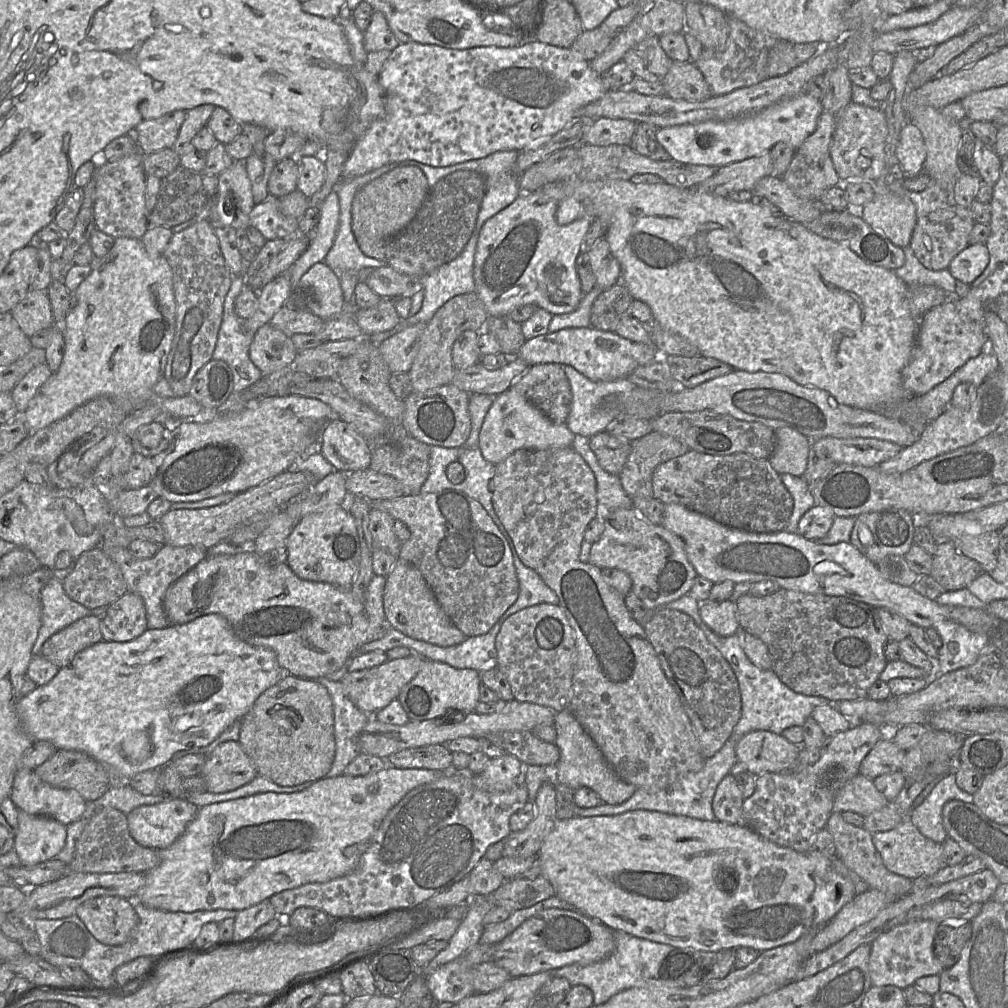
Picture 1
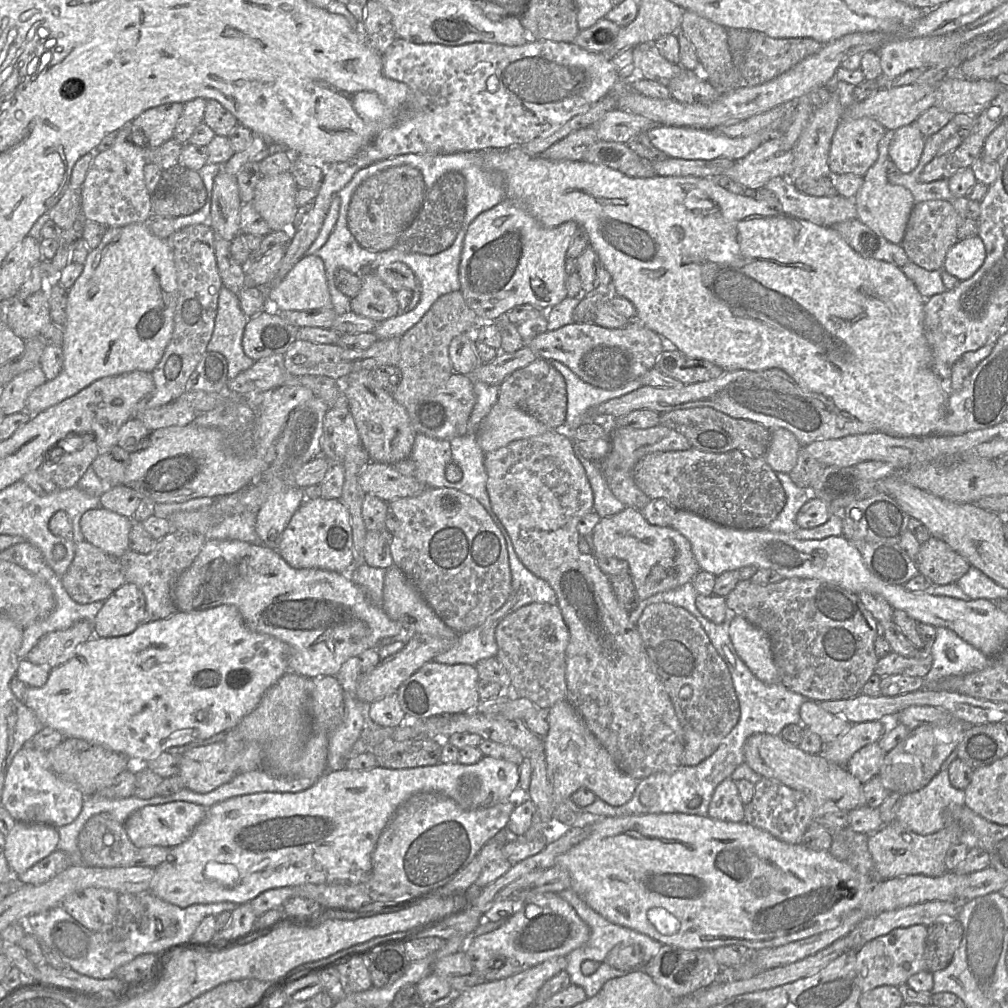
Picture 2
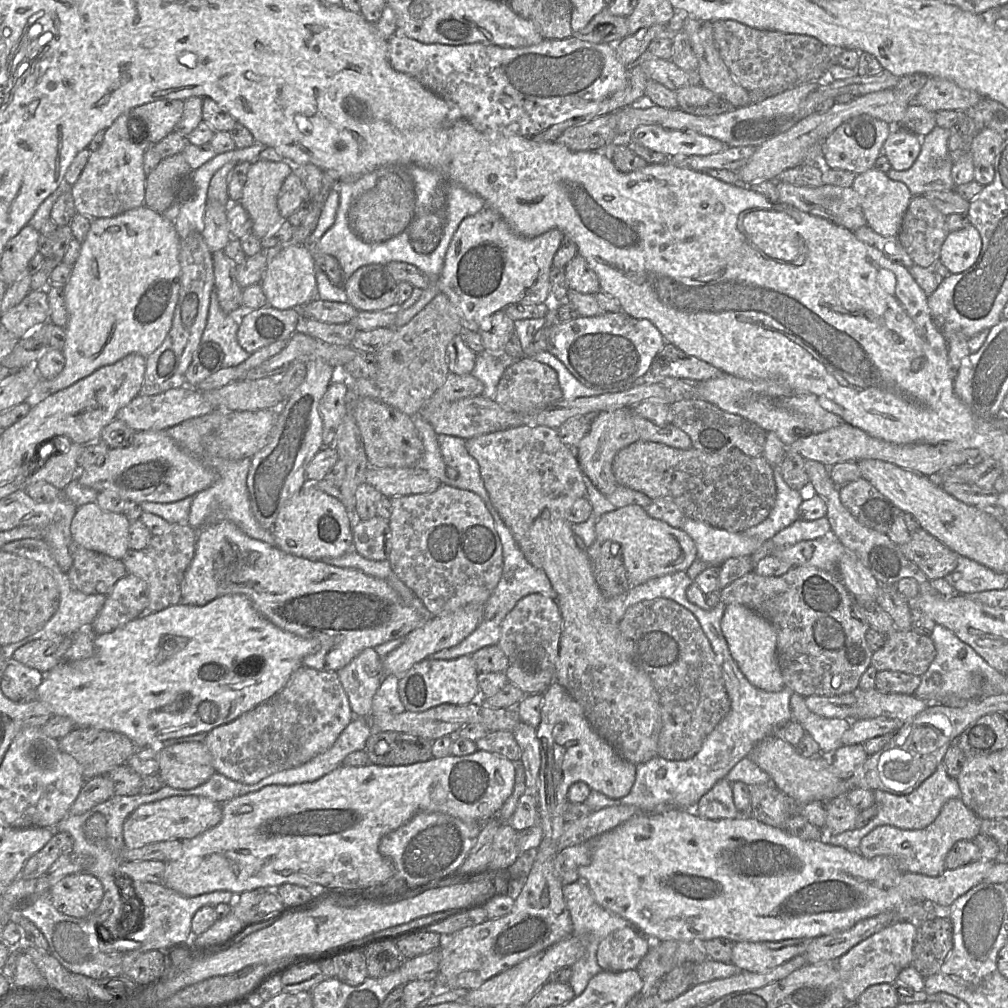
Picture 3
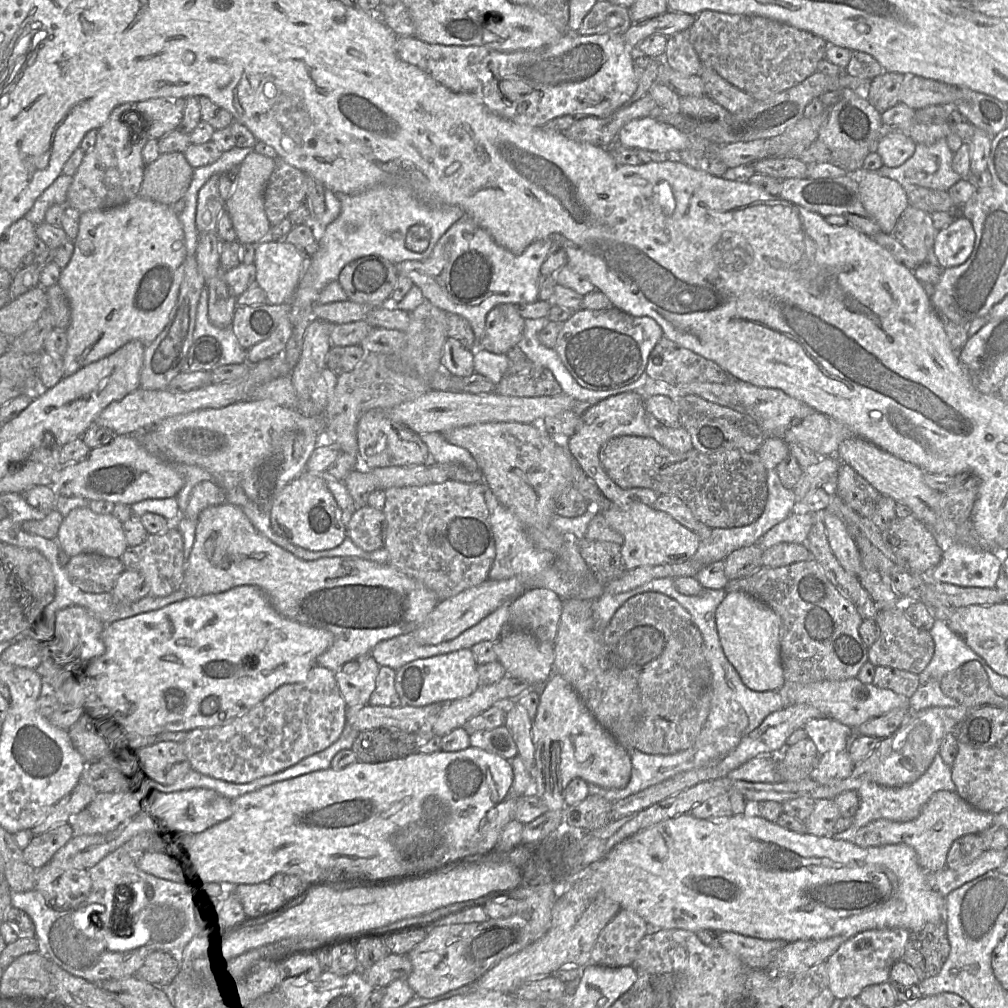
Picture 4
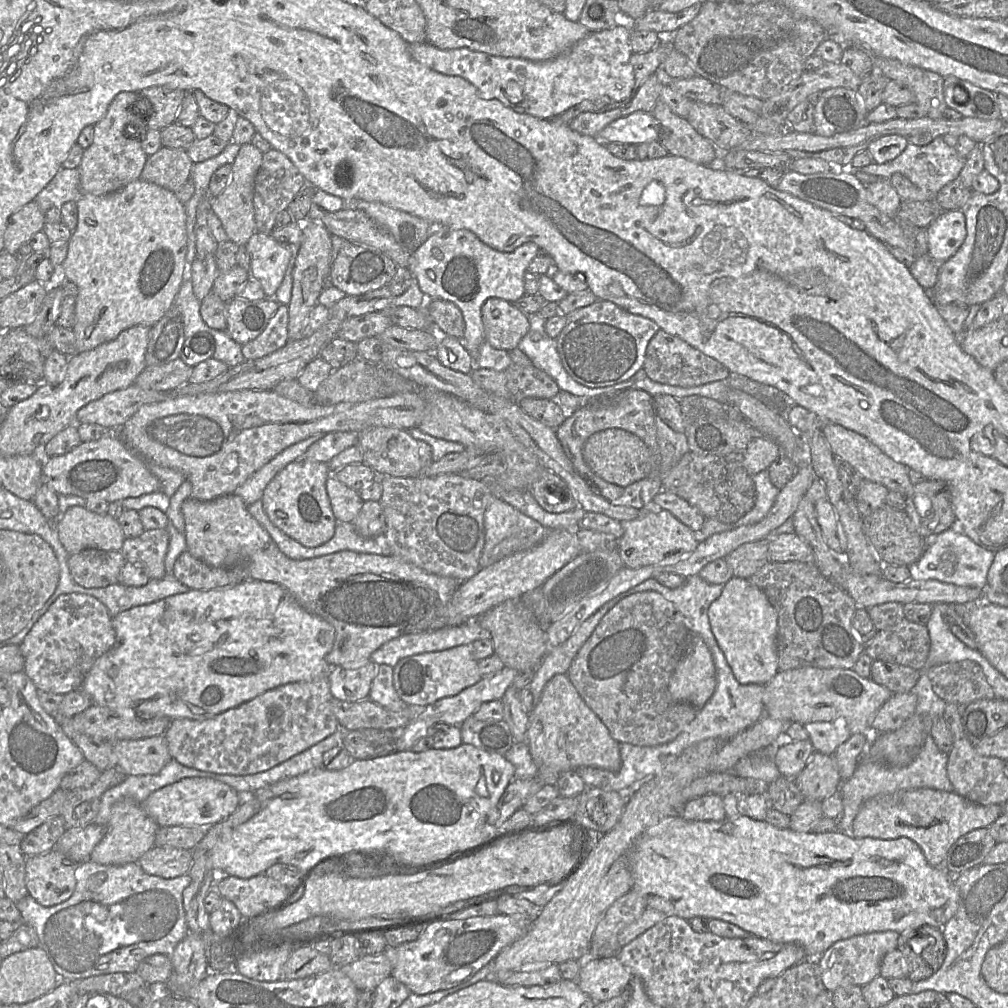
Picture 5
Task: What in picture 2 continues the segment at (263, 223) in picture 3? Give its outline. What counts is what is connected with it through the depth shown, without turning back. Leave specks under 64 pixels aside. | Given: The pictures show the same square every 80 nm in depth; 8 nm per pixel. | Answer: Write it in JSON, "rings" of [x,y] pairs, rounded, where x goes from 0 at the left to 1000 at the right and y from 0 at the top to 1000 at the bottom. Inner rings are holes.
{"rings":[[[289,171],[261,175],[255,182],[250,203],[270,229],[289,224],[296,208],[296,187]]]}

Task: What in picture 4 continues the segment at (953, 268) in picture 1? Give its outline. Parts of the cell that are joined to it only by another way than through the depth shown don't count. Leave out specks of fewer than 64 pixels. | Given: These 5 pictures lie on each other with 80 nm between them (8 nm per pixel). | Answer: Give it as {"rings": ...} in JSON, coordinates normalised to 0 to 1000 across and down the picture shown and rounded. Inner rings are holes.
{"rings":[[[950,211],[949,216],[939,225],[931,229],[925,251],[929,254],[935,267],[955,262],[963,253],[967,241],[967,229],[958,215]]]}

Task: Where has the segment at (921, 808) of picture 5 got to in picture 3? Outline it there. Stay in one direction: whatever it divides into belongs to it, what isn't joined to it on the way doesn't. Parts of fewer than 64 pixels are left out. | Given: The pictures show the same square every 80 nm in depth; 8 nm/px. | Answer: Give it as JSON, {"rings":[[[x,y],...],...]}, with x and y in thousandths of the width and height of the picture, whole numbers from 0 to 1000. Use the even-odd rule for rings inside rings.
{"rings":[[[952,792],[941,793],[930,812],[919,821],[899,823],[884,818],[867,821],[853,835],[853,847],[859,851],[880,849],[893,866],[910,866],[932,869],[938,861],[938,853],[943,841],[952,833],[965,833],[972,827],[974,813],[960,802]]]}

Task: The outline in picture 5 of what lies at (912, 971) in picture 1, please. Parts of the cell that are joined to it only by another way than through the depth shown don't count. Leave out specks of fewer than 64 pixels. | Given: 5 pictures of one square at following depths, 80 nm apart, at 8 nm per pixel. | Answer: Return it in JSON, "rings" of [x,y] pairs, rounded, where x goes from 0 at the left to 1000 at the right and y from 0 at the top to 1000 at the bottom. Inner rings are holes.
{"rings":[[[889,924],[866,925],[846,929],[844,931],[832,933],[825,937],[813,950],[806,953],[811,953],[814,963],[814,970],[819,982],[825,985],[832,979],[850,977],[853,979],[863,975],[866,971],[873,968],[874,956],[878,947],[890,941],[893,926]]]}

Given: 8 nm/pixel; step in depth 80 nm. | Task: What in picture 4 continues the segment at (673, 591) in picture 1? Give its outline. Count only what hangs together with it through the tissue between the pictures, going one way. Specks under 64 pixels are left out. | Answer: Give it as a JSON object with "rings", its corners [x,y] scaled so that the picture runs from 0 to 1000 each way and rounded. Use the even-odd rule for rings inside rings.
{"rings":[[[627,499],[598,507],[603,521],[618,534],[616,553],[621,565],[637,562],[652,562],[679,558],[690,549],[694,535],[689,528],[679,523],[663,509],[637,499]]]}

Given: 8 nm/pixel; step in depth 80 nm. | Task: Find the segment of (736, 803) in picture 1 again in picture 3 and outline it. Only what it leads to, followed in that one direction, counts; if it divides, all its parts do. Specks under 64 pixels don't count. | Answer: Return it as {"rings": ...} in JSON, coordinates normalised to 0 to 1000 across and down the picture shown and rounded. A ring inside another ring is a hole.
{"rings":[[[720,773],[712,775],[701,787],[699,787],[688,806],[702,813],[730,812],[735,808],[727,794],[726,779]]]}

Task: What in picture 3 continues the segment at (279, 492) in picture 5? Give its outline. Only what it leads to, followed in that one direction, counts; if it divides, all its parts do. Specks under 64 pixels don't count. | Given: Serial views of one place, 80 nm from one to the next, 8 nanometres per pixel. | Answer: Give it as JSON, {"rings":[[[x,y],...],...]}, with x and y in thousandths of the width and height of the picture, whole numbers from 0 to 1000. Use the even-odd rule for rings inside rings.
{"rings":[[[303,476],[300,485],[277,508],[271,531],[278,546],[309,557],[336,553],[349,545],[348,516],[341,500]]]}

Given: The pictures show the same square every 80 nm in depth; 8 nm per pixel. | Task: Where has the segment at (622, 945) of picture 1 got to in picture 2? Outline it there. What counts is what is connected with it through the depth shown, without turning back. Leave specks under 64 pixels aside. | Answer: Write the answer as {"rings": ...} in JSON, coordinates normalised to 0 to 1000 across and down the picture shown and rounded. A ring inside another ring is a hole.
{"rings":[[[567,881],[560,882],[555,885],[554,888],[564,896],[585,922],[583,934],[578,938],[568,942],[563,947],[563,958],[560,961],[560,963],[564,966],[565,974],[577,979],[583,990],[590,988],[603,972],[619,968],[626,964],[624,962],[610,960],[603,955],[602,948],[609,939],[612,938],[632,938],[637,947],[637,956],[633,960],[629,961],[632,962],[638,961],[639,957],[644,954],[658,938],[658,937],[640,927],[603,914],[585,901]]]}

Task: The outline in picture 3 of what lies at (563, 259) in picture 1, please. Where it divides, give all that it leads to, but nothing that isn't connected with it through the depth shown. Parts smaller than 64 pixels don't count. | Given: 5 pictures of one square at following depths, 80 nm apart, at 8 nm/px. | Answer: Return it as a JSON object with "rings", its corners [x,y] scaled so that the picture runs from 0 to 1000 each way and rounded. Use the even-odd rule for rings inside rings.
{"rings":[[[481,205],[459,217],[451,229],[435,279],[436,289],[452,305],[461,324],[469,324],[471,327],[475,327],[478,319],[485,313],[507,302],[545,301],[549,256],[560,238],[559,231],[554,227],[548,227],[532,235],[519,235],[511,231],[494,210]]]}

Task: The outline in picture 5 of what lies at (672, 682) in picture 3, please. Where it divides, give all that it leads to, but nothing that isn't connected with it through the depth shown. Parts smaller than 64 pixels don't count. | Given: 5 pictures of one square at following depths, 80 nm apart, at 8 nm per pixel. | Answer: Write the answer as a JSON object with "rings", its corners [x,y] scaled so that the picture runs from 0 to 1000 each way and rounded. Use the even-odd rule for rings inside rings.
{"rings":[[[650,586],[629,588],[597,612],[562,670],[612,736],[657,739],[670,733],[695,704],[669,695],[663,683],[685,634],[686,628],[667,597]]]}

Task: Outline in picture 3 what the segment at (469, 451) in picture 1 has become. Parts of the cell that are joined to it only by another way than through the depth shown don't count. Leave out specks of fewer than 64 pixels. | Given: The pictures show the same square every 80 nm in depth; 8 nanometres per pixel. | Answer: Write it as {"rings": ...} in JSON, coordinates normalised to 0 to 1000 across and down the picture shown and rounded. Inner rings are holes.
{"rings":[[[435,432],[434,436],[441,461],[454,467],[453,474],[446,475],[445,480],[473,490],[488,512],[483,499],[484,488],[480,482],[475,461],[463,447],[461,436],[445,432]]]}

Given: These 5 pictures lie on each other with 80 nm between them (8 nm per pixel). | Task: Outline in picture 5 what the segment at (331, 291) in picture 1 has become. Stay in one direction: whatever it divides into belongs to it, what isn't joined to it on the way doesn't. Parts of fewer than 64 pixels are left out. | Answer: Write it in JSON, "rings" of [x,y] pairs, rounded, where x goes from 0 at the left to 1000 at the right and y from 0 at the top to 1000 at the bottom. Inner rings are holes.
{"rings":[[[258,230],[251,232],[243,245],[249,257],[248,277],[258,281],[264,296],[272,296],[290,255],[288,246]]]}

